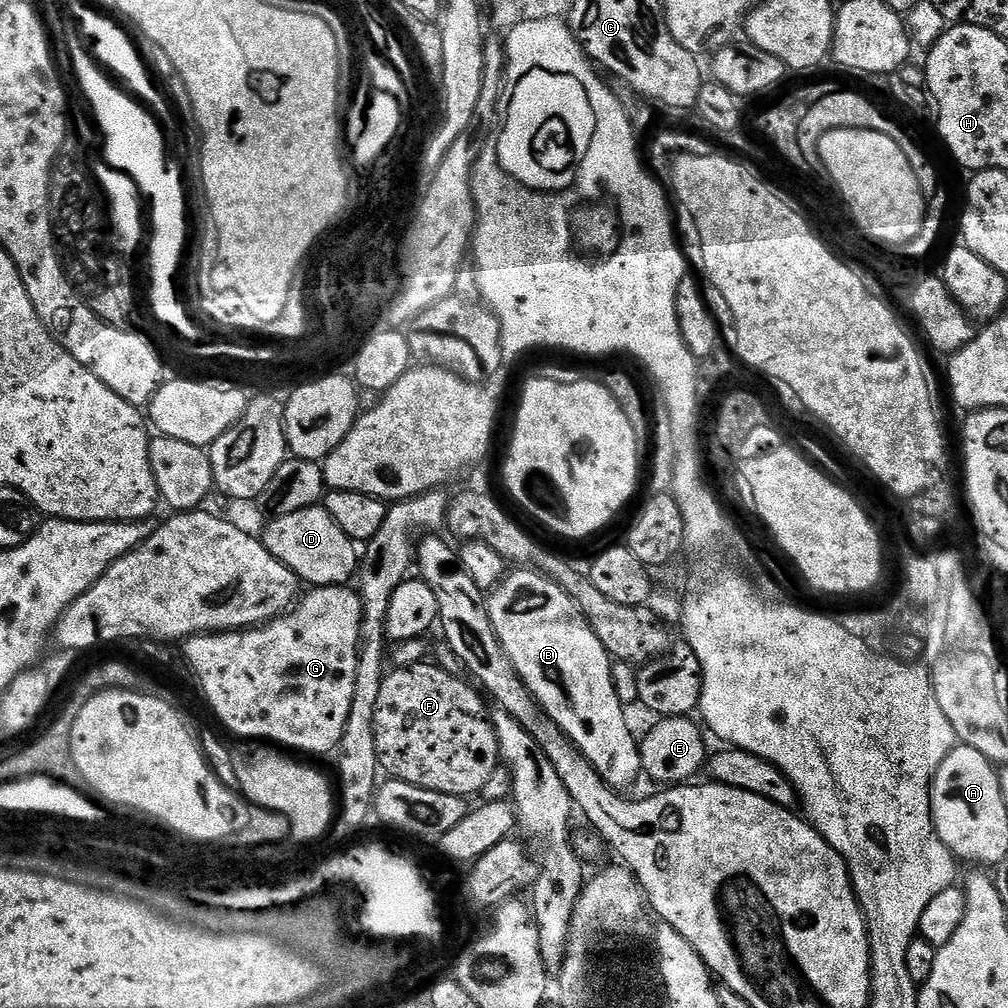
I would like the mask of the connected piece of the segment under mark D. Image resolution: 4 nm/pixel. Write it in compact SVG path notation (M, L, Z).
M322 507L297 510L295 514L286 514L282 518L274 518L265 523L262 539L266 550L278 558L301 582L308 586L325 588L326 586L344 586L348 579L355 577L358 572L358 544L351 540L330 518L330 514Z

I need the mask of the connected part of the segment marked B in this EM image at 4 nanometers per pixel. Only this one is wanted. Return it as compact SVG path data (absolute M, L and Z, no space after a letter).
M520 566L512 571L509 571L504 579L501 580L500 585L492 589L486 596L490 622L498 634L498 642L502 642L502 646L506 650L510 662L514 662L514 670L520 675L522 682L528 687L530 694L534 697L537 704L539 704L540 709L544 711L544 715L551 718L567 734L572 740L574 747L588 759L590 766L594 766L594 770L598 770L598 774L610 787L617 790L625 790L624 788L630 787L636 779L641 779L642 758L640 757L640 745L637 733L632 733L632 728L628 725L628 716L624 713L627 712L626 705L619 700L618 691L615 689L615 678L613 676L614 661L612 657L609 656L606 649L602 646L602 642L598 642L598 634L594 634L594 630L590 630L588 619L580 612L580 605L577 604L574 598L570 598L570 594L566 594L566 590L561 584L557 584L552 577L544 575L543 572L531 566Z

